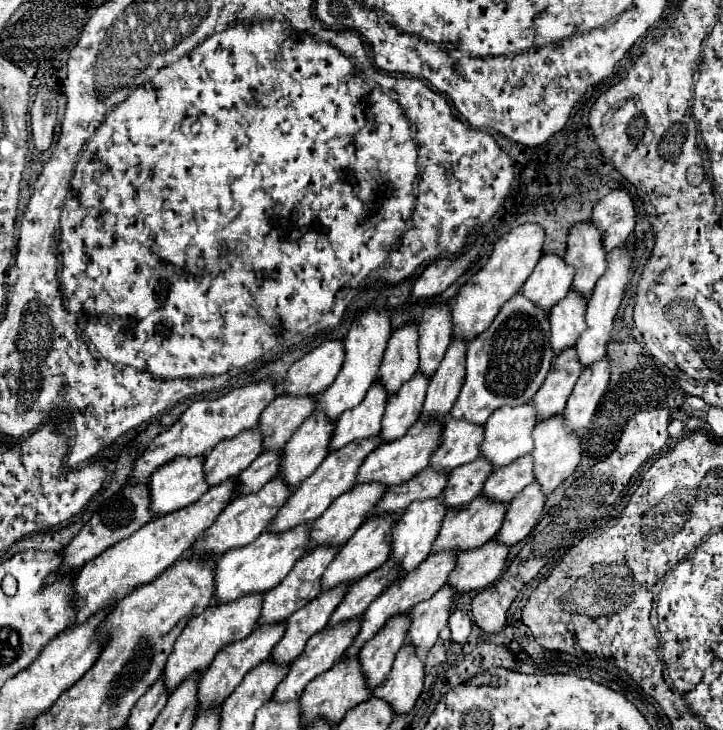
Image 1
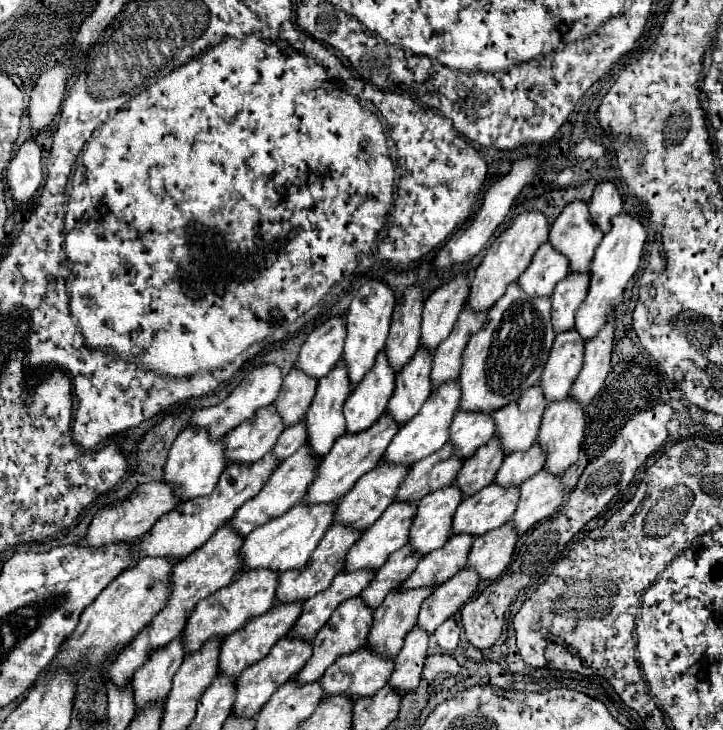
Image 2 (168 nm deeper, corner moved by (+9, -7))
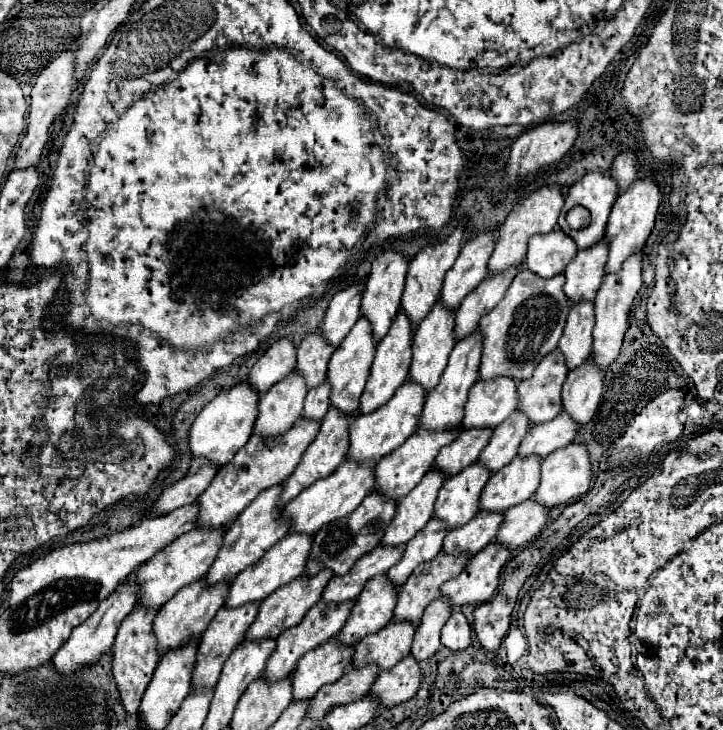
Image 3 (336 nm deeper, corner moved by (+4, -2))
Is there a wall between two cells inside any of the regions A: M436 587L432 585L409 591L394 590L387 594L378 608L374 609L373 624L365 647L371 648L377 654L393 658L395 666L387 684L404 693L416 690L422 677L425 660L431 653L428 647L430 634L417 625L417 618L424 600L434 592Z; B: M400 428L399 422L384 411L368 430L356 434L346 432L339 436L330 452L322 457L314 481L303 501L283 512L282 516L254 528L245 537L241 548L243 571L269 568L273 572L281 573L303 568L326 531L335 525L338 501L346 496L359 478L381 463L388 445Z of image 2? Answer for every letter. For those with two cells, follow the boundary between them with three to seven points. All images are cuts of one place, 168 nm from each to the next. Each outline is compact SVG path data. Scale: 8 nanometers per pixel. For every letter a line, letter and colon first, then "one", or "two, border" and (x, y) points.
A: two, border (416, 625), (405, 636), (403, 645), (394, 658)
B: two, border (302, 501), (310, 503), (337, 501)

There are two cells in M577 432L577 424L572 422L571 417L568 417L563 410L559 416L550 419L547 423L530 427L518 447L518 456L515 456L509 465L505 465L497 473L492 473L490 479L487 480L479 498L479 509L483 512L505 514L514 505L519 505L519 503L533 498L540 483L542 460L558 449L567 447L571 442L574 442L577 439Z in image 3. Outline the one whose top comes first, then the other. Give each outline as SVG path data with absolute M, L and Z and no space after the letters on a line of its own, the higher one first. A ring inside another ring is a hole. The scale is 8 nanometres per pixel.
M563 410L547 423L530 427L518 447L518 457L536 455L541 460L577 439L578 426Z
M536 455L527 458L515 456L509 465L492 473L481 492L479 509L505 514L514 505L533 498L540 483L541 462Z

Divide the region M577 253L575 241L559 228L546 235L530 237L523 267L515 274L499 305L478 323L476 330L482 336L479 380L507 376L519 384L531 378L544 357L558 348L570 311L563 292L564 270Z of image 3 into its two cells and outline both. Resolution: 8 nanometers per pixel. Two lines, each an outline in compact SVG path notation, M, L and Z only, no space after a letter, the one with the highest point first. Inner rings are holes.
M559 228L546 235L531 236L523 267L548 279L564 274L567 264L573 261L578 253L577 244Z
M520 267L503 300L478 323L476 330L482 336L479 380L507 376L519 384L531 378L544 357L558 348L570 311L563 292L565 281L564 274L542 279L528 268Z

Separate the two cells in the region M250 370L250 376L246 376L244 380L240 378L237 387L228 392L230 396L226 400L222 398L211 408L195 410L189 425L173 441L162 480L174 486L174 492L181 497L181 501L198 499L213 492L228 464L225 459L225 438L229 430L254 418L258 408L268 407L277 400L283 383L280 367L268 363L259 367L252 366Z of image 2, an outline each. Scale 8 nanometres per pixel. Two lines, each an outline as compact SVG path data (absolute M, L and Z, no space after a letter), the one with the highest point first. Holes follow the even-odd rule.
M268 363L259 367L252 366L250 370L252 370L250 376L246 376L244 380L240 378L237 387L228 392L230 396L226 400L222 398L219 403L211 406L211 408L195 410L189 420L189 425L191 427L207 428L212 439L219 439L227 435L229 430L245 422L245 420L254 418L258 408L268 407L275 402L283 383L283 372L280 367Z
M187 425L178 434L163 469L163 481L174 486L174 492L181 497L181 501L198 499L211 494L218 485L218 480L226 465L225 444L226 435L219 439L212 439L207 428L191 427Z

